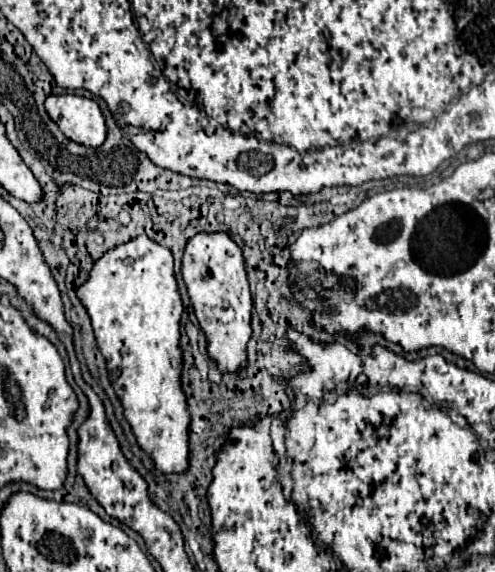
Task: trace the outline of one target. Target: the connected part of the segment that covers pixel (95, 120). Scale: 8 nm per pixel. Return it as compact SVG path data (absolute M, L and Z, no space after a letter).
M48 95L44 107L50 119L60 127L60 131L84 145L100 147L106 139L106 123L102 111L94 99L80 95Z

